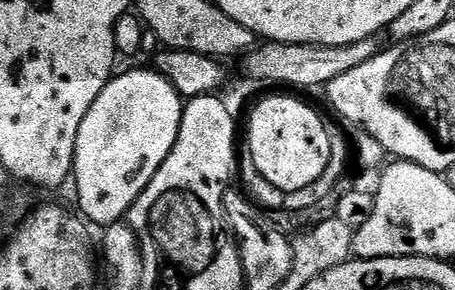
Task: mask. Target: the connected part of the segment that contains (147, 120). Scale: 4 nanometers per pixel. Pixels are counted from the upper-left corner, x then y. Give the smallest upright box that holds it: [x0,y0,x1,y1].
[72,67,185,227]

